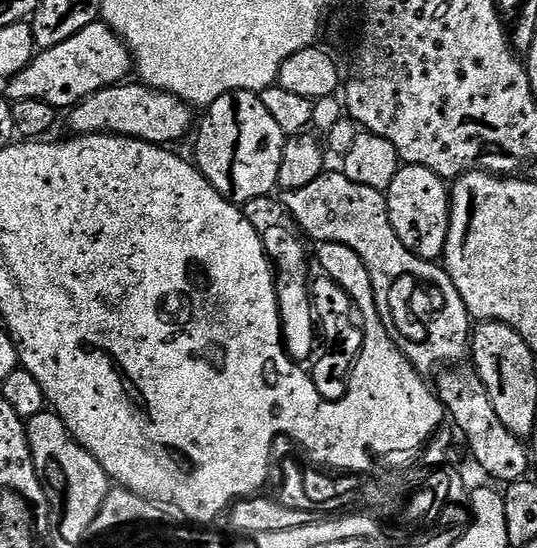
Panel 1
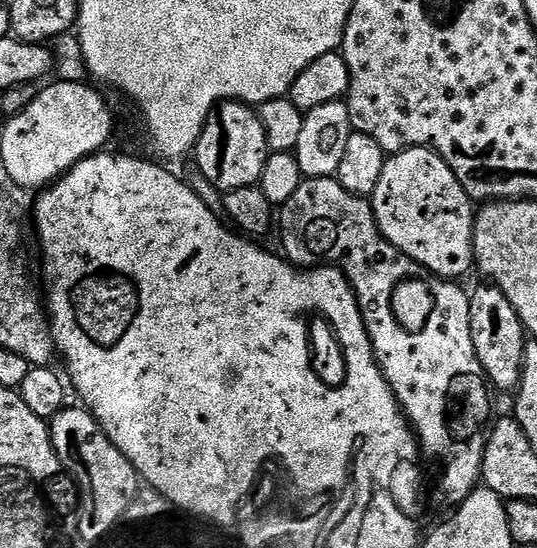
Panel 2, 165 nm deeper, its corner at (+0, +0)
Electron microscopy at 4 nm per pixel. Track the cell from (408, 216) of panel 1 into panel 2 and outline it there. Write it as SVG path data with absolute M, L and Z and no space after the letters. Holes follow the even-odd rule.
M406 148L389 155L370 203L381 236L411 260L417 260L432 275L456 282L461 279L459 276L474 268L474 201L454 170L433 148Z

